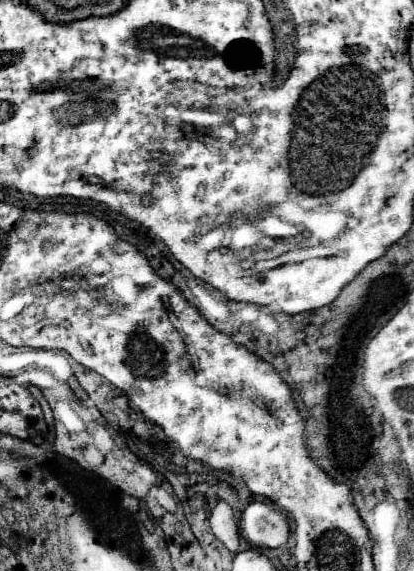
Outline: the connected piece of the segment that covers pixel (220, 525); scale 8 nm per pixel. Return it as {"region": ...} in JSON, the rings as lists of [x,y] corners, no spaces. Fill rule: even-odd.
{"region":[[[218,500],[218,504],[212,508],[210,528],[216,536],[216,540],[220,540],[230,552],[238,550],[238,542],[240,542],[238,524],[234,520],[234,512],[232,512],[232,506],[228,502]]]}

